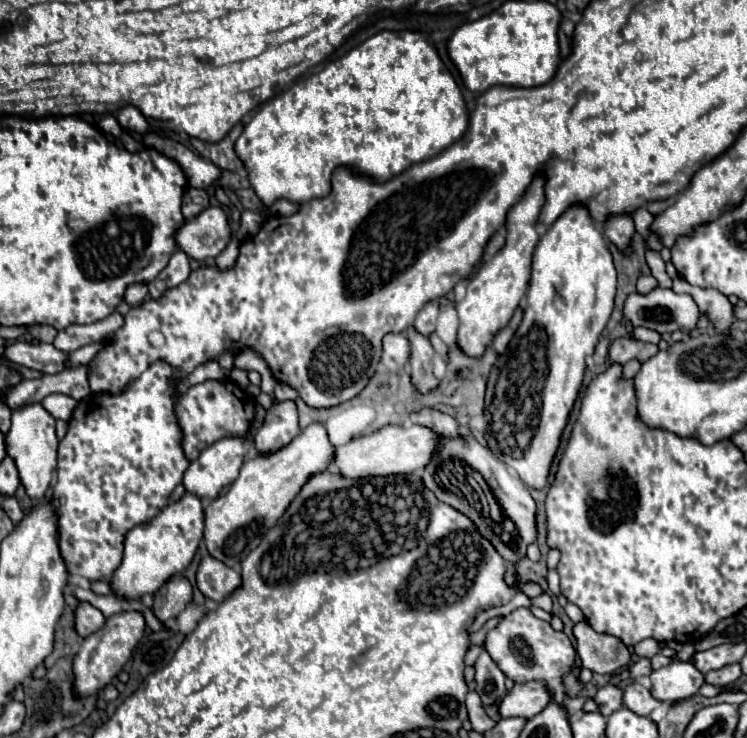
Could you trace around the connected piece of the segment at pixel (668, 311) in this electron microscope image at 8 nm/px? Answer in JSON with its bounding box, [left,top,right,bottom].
[622,288,698,334]

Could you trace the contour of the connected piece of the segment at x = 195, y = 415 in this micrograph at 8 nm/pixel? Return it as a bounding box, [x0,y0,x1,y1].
[174,380,254,462]

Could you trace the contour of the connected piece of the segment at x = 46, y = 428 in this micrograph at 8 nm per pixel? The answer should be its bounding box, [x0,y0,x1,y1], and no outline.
[6,404,58,504]

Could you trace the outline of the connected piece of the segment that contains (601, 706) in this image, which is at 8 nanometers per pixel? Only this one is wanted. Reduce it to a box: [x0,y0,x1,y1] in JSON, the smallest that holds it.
[594,684,622,716]

